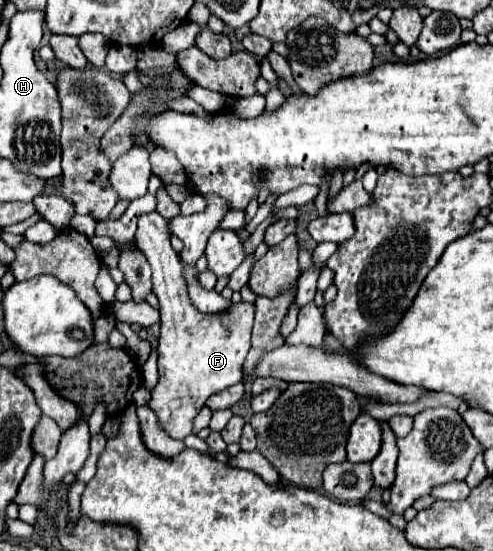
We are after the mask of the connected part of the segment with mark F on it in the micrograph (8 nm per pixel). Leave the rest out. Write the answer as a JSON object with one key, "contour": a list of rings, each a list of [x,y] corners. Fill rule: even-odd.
{"contour":[[[155,212],[155,216],[139,216],[139,228],[137,228],[137,248],[147,256],[151,270],[153,270],[153,292],[159,298],[161,304],[161,332],[157,340],[157,366],[159,366],[159,380],[157,386],[151,390],[151,400],[149,408],[157,414],[157,420],[161,428],[177,440],[183,440],[185,436],[193,434],[193,420],[199,414],[199,410],[205,406],[207,398],[241,382],[243,372],[241,366],[245,362],[245,356],[249,352],[249,338],[251,338],[251,328],[253,328],[253,316],[255,316],[255,306],[249,302],[233,304],[229,312],[225,314],[201,314],[199,310],[193,308],[187,290],[183,288],[183,276],[181,276],[181,260],[179,254],[171,248],[169,244],[169,222]]]}

